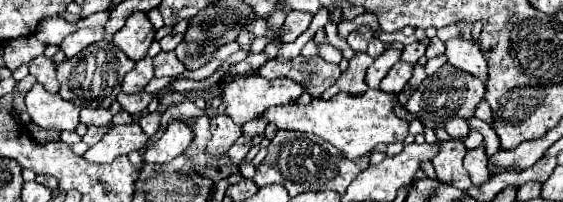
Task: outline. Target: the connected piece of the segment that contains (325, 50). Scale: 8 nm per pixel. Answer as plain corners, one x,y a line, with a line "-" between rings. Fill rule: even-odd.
322,44
322,46
320,46
320,56
322,56
326,62
340,62
340,60
342,60
342,54
340,54
334,46
330,46
330,44

